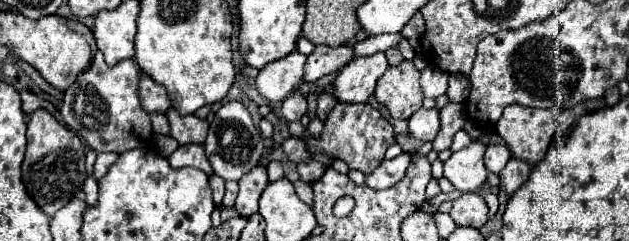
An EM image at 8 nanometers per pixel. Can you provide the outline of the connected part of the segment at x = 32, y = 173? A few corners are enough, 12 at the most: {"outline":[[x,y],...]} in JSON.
{"outline":[[51,113],[27,123],[23,185],[47,217],[81,197],[85,147]]}

